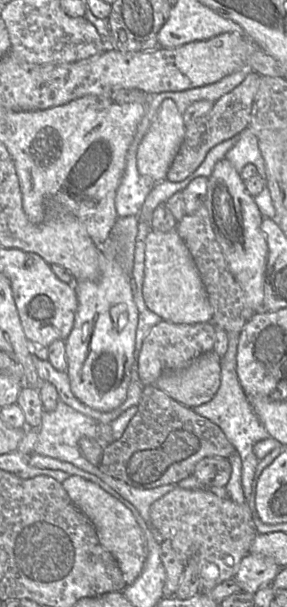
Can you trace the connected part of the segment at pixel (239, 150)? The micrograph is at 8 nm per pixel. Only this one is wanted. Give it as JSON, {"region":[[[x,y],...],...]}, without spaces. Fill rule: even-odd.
{"region":[[[250,127],[239,133],[237,143],[226,153],[225,159],[239,173],[246,164],[254,164],[257,168],[257,173],[266,179],[265,161],[259,148],[258,137]]]}

